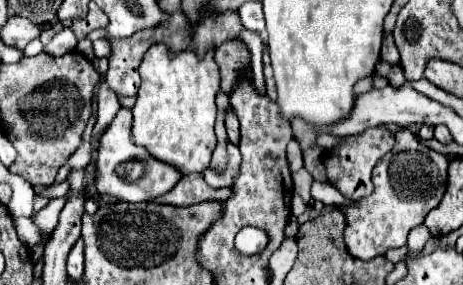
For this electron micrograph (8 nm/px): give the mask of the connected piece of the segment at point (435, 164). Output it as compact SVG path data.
M407 127L395 131L395 147L381 157L373 169L375 191L369 197L355 201L355 205L343 205L343 215L347 219L343 239L347 251L361 261L369 261L377 255L385 255L389 249L403 247L407 243L407 233L421 225L425 215L443 199L447 169L447 155L419 147L415 133Z

